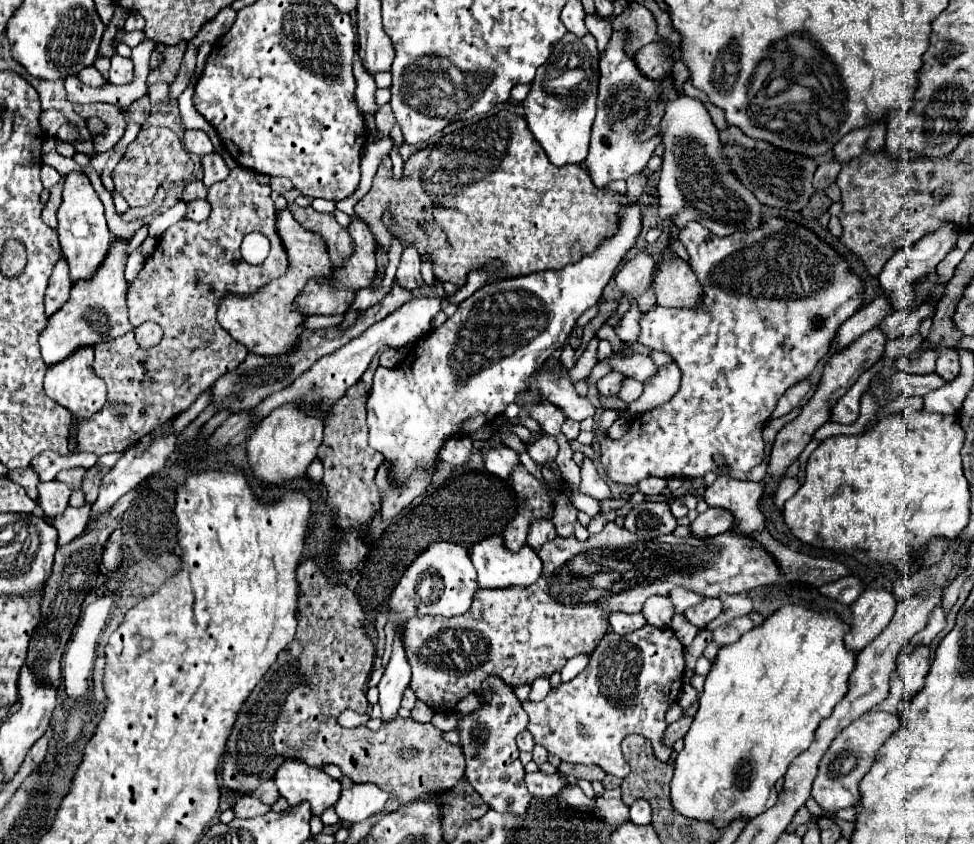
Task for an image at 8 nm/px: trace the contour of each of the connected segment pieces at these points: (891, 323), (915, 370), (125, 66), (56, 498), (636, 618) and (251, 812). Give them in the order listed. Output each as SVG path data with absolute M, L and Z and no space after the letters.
M928 299L926 303L922 303L920 307L916 307L914 311L906 313L906 311L894 311L892 315L888 315L882 321L882 329L886 331L888 339L896 339L900 335L916 335L920 329L920 323L926 317L932 317L936 313L934 301Z
M935 351L924 352L916 359L908 359L904 356L894 362L894 367L898 371L910 374L928 374L935 371L935 364L938 355Z
M114 55L112 57L112 67L110 67L108 81L114 83L114 85L120 85L120 83L130 83L132 77L134 77L132 59L124 59L120 55Z
M48 481L38 485L38 505L44 511L44 517L56 517L68 507L70 489L60 481Z
M612 613L610 615L610 629L618 635L628 635L640 627L646 625L646 619L642 613Z
M244 795L242 799L238 799L232 807L234 811L234 817L238 819L248 819L248 817L258 817L262 813L268 813L270 811L270 805L262 805L260 799L254 799L250 795Z

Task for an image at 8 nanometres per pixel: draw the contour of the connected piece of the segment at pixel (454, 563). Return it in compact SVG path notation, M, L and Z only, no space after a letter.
M432 543L404 571L398 587L390 597L390 611L398 611L396 615L404 619L410 619L414 615L462 615L468 611L476 589L476 569L470 561L468 551L464 547L458 547L458 543Z

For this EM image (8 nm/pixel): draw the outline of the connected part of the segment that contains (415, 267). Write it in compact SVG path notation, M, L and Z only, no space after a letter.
M414 245L404 249L402 261L400 261L400 267L396 273L396 281L406 289L416 289L416 287L424 285L422 275L420 275L420 255Z

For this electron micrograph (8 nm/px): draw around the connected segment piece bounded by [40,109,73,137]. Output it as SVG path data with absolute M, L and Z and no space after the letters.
M57 109L44 110L40 116L41 127L46 135L50 137L57 134L57 130L63 125L63 123L73 126L64 118L61 111Z

